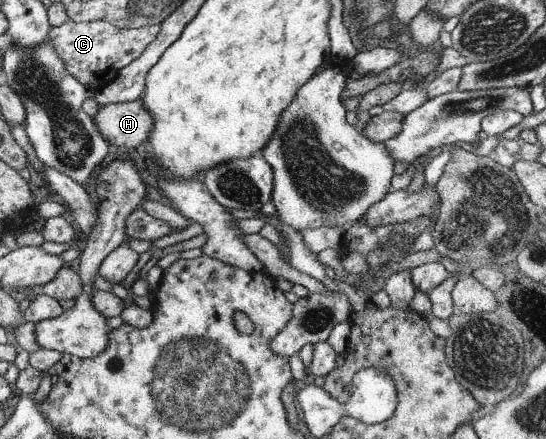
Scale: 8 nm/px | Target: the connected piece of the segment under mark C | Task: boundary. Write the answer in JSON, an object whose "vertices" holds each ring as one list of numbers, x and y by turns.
{"vertices":[[67,18,59,27,49,30,47,40,54,45,67,71,94,93,105,84,111,83,119,70,142,56,144,49,158,36,161,26,162,24,157,24,139,29,125,29,108,21,75,23]]}

